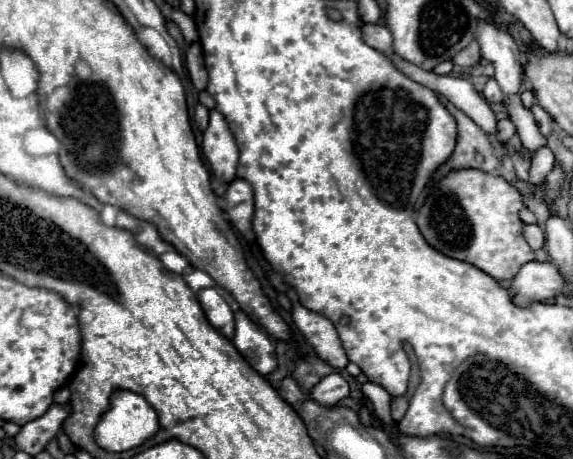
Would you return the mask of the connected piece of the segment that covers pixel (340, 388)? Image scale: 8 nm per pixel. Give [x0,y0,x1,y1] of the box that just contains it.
[311,371,349,405]

